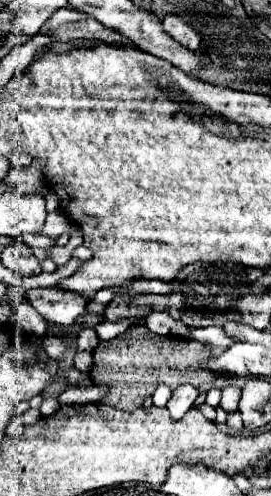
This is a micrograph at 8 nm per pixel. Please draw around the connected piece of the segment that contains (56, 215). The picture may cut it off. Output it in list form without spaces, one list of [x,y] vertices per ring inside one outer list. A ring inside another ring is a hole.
[[[59,211],[48,213],[45,224],[42,229],[42,234],[51,238],[58,238],[64,233],[69,233],[71,223],[64,214]]]

